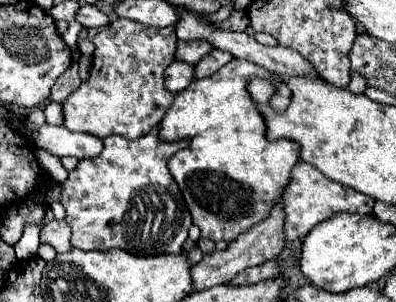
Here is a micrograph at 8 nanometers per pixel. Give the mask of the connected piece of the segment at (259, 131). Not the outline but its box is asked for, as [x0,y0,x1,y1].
[159,59,299,243]

